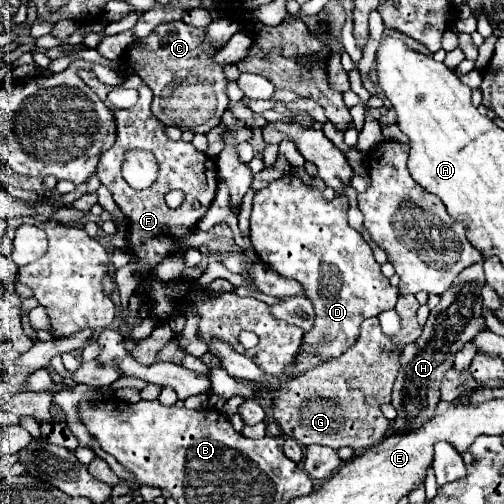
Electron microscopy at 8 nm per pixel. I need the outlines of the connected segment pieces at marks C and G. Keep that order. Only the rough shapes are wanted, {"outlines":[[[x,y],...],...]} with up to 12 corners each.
{"outlines":[[[204,28],[128,46],[160,122],[202,134],[230,100]],[[360,324],[338,358],[274,392],[274,420],[300,444],[368,450],[388,434],[402,332]]]}

